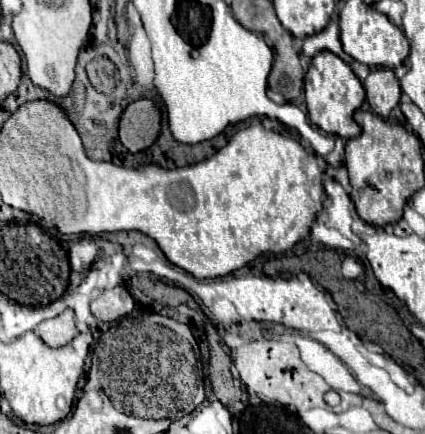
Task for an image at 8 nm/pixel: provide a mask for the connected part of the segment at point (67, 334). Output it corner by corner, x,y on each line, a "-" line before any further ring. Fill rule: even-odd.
65,310
55,318
43,320
35,332
41,336
41,340
51,346
51,348
61,348
67,342
71,342
77,336
77,326
75,326
75,314
73,310

